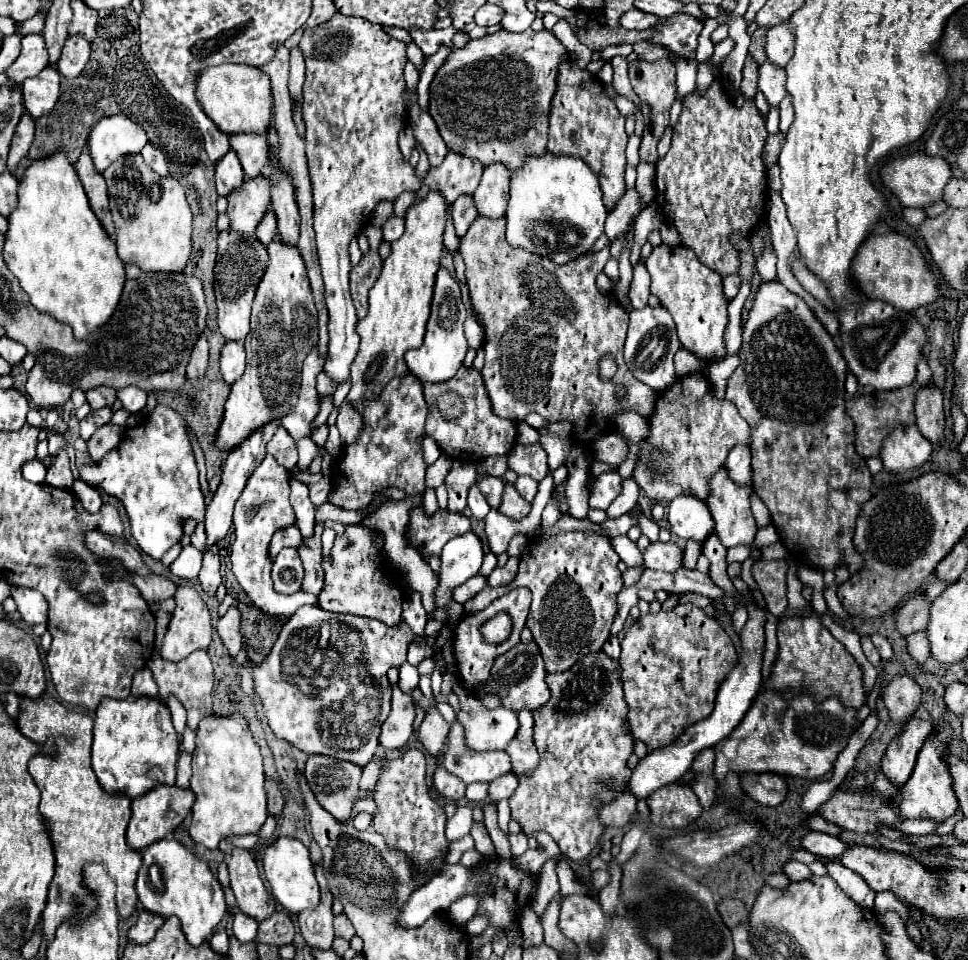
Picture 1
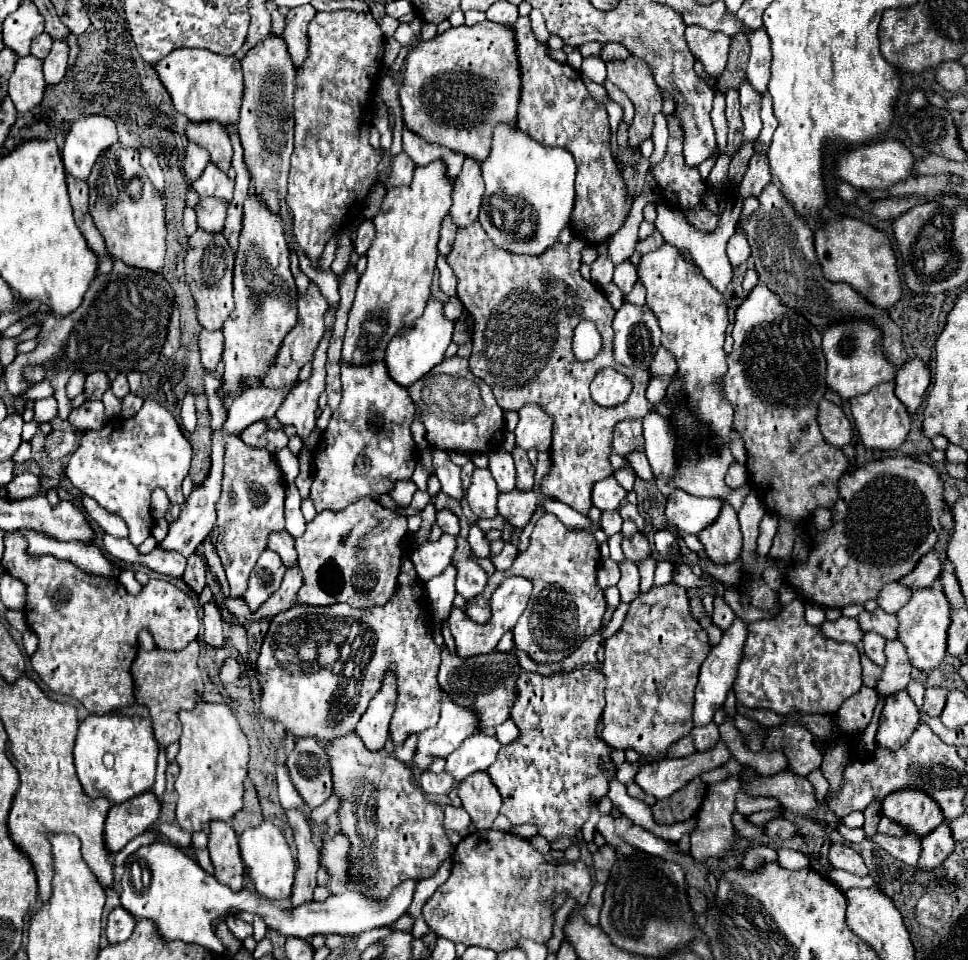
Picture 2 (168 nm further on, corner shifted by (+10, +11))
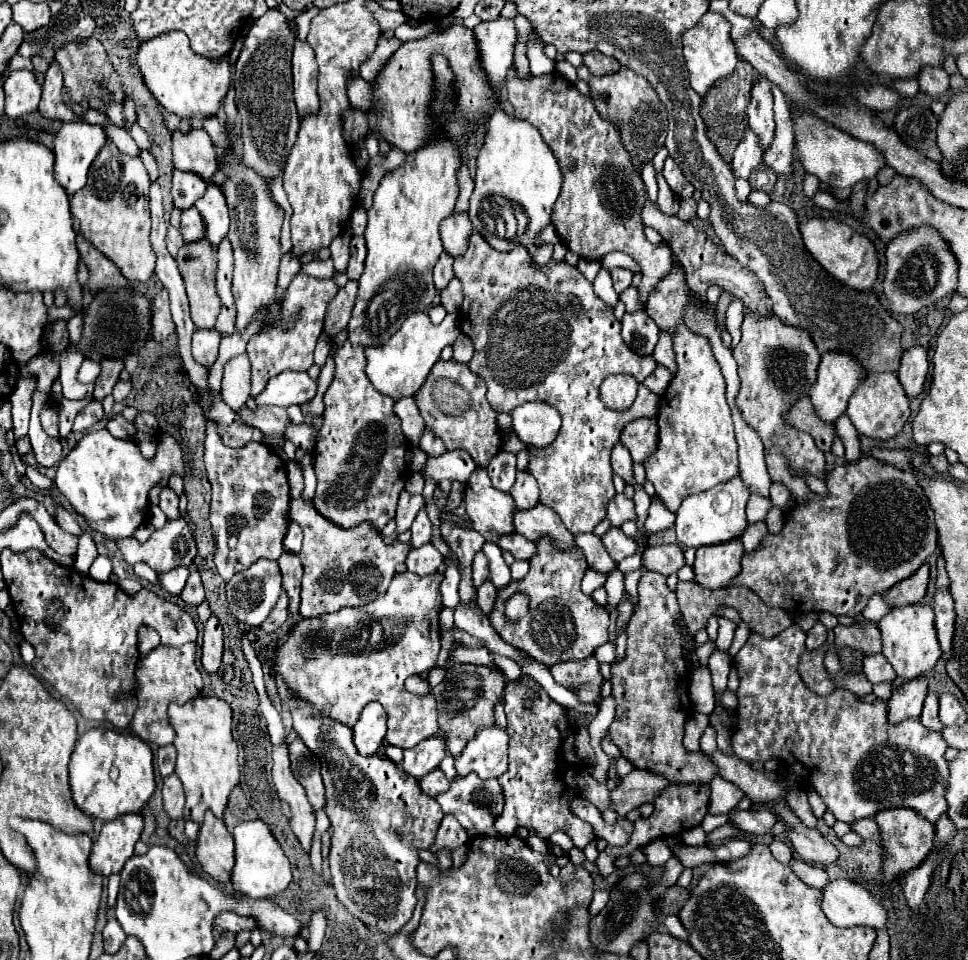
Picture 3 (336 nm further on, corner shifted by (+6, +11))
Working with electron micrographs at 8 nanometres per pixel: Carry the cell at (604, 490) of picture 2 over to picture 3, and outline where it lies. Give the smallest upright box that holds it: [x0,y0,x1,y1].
[607,494,637,528]

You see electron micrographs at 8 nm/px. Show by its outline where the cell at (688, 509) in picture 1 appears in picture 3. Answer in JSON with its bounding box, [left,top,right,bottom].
[675,476,751,548]

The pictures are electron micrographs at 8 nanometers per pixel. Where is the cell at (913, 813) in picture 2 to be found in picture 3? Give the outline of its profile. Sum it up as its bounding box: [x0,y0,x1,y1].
[875,808,935,884]

